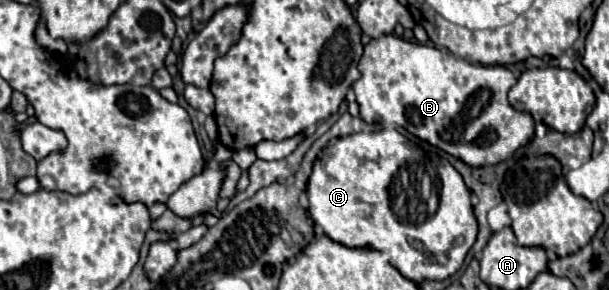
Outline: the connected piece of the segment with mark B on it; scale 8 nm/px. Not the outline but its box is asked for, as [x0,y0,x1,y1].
[352,34,534,166]

